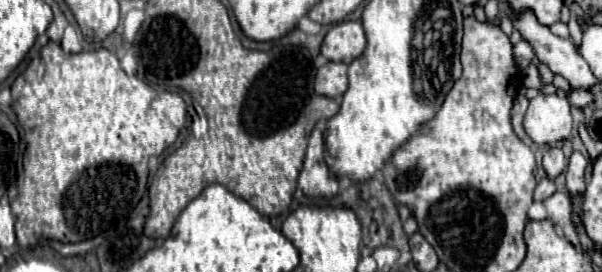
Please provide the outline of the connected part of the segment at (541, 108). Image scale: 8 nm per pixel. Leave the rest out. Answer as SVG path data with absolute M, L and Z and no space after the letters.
M538 94L532 98L524 116L524 130L538 146L566 140L572 132L568 100L556 94Z

